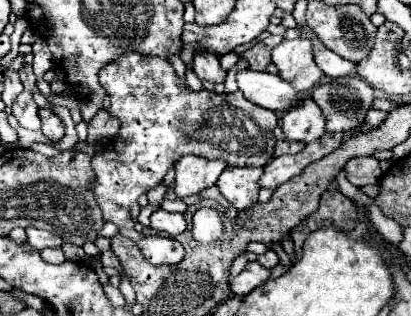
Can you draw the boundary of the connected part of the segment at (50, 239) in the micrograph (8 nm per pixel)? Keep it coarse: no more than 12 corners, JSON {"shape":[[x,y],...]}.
{"shape":[[27,227],[27,243],[41,251],[45,247],[61,249],[61,237]]}

